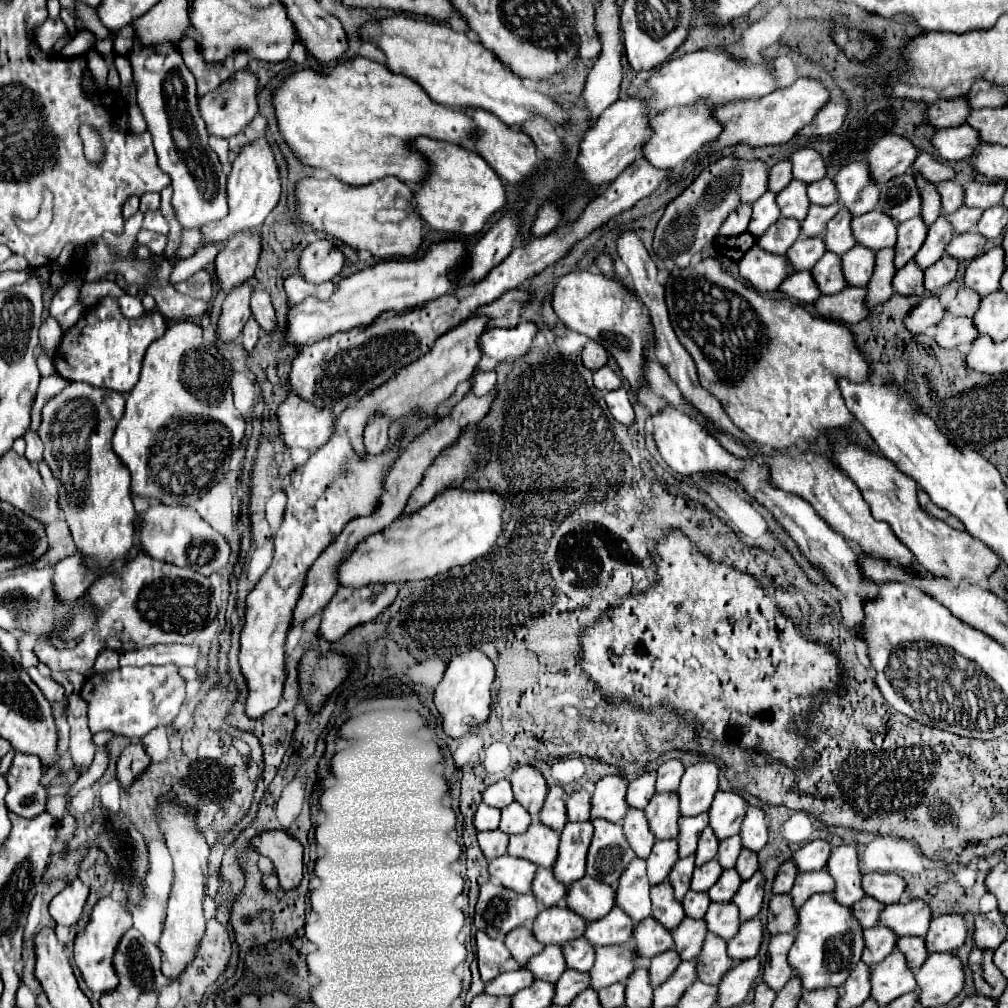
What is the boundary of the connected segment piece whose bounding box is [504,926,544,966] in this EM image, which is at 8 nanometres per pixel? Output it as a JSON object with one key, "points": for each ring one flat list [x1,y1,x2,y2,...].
{"points":[[520,926,520,930,512,930,512,934,508,934,508,938,504,942,506,942,508,950,512,952,512,956,520,962,520,966,526,966,532,956,536,956,536,954,540,954,540,950,544,950,544,946,540,946,540,942,536,942,536,938,532,938,530,926]]}

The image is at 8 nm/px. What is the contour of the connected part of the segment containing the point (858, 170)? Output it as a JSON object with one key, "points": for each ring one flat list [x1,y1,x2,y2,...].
{"points":[[852,162,844,166,836,178,840,202,852,212,852,216,866,214,876,208,880,200,880,184,872,184,868,162]]}

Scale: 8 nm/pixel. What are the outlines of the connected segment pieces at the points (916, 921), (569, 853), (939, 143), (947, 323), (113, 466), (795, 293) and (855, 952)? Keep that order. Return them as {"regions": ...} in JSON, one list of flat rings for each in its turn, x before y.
{"regions":[[[914,898,906,904,902,902,890,904,880,914,882,926,888,926,890,930,894,930,896,936,922,936,924,938,924,934,928,932,930,920,932,920,932,910,920,898]],[[568,822,560,834,560,850,558,860,554,864,556,878,570,886,572,882,580,880,586,870,586,856,588,846,592,842,592,822]],[[962,124,956,128,942,128,934,134,932,144,938,150,938,158,942,160,966,160,974,154,974,148,984,144,980,142,976,130,972,126]],[[946,314,938,324,936,342,944,348,952,348,952,346,968,348,978,336,980,332,974,330,972,318,954,318,954,314]],[[70,382,58,396,54,396,44,406,42,426,38,430,44,442,44,460,50,466,58,488,60,488,60,508,66,514,68,528,78,546,78,552,86,556,92,566,108,566,110,562,124,560,124,554,134,542,134,506,130,498,130,472,118,462,112,450,114,430,124,416,124,396,108,388,94,388,84,382]],[[794,272,792,278,782,282,780,290,800,302,814,302,814,298,822,296,820,290,816,290,816,282,812,282,812,274,808,272]],[[814,894,802,908,800,908,800,924,796,932,796,942,788,952,790,966,798,972,804,990,818,990,818,988,840,988,852,968,860,962,864,952,864,936,862,926,852,918,852,910,840,906,832,898,832,894]]]}

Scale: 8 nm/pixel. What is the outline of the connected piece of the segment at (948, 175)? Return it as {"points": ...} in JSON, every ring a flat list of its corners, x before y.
{"points":[[920,152,916,162,912,164,912,172,918,170,926,180,938,184,938,182,944,182,944,180,952,180,956,178,956,172,954,168,950,168,946,162,934,158,932,154,928,152]]}

